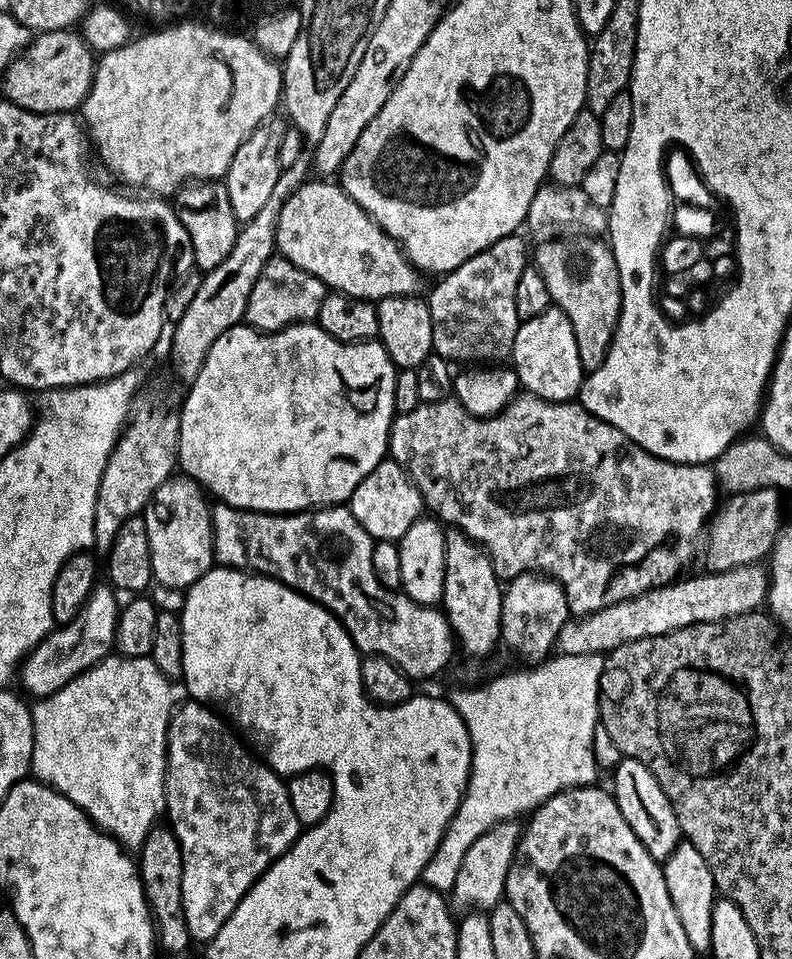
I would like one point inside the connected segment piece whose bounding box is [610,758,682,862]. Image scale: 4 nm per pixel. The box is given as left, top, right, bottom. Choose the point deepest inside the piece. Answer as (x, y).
(643, 803)

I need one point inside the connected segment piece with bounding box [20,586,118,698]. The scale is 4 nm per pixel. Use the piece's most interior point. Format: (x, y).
(71, 649)

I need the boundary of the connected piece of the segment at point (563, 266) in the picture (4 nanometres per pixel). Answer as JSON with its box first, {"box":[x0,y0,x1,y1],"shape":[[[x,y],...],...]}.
{"box":[534,234,622,373],"shape":[[[564,234],[555,240],[539,241],[535,247],[534,267],[542,274],[542,278],[546,278],[546,290],[550,290],[552,304],[560,308],[562,314],[570,318],[570,326],[574,326],[574,342],[578,342],[578,358],[582,358],[585,373],[598,370],[614,338],[622,302],[618,266],[611,247],[603,239],[583,234]]]}

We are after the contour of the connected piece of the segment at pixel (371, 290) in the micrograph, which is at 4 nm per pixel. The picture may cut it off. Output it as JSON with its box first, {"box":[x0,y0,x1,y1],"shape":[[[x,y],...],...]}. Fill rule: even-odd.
{"box":[276,178,421,302],"shape":[[[328,178],[305,179],[290,198],[286,198],[276,223],[276,252],[285,260],[294,262],[294,266],[317,276],[325,289],[359,300],[375,302],[387,296],[410,296],[421,291],[421,273],[408,261],[396,240],[387,236],[378,222],[374,222],[374,218],[370,218],[370,214],[366,214],[366,210],[362,210],[339,183]]]}

